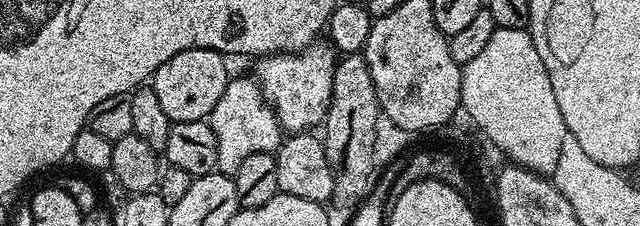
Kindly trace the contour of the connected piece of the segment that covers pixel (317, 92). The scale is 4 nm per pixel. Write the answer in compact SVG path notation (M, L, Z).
M315 40L312 45L297 50L294 54L267 54L257 59L258 67L252 71L262 94L266 97L266 103L274 110L278 117L278 123L283 131L290 134L301 134L315 129L314 125L321 123L326 116L326 109L330 107L332 100L332 80L336 65L336 51L329 41Z

